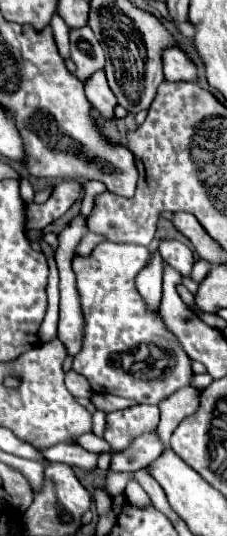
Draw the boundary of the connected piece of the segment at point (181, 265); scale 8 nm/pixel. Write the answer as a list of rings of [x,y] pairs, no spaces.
[[[161,241],[159,243],[159,251],[161,257],[165,259],[167,265],[173,265],[183,277],[191,277],[191,269],[193,269],[193,253],[187,245],[179,243],[179,241]]]

